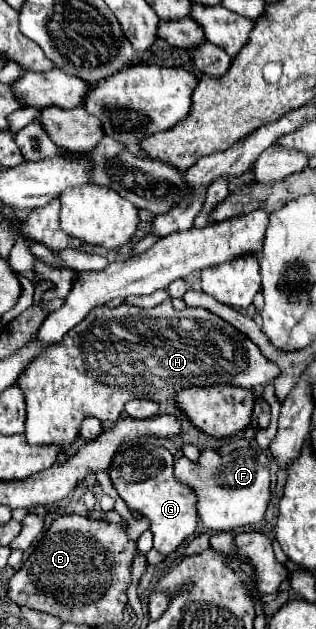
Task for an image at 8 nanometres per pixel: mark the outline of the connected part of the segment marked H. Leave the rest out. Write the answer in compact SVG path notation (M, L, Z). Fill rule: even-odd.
M169 300L155 308L137 308L137 306L117 306L117 308L95 308L85 320L81 320L73 330L65 334L59 344L53 344L37 358L25 374L19 378L19 386L25 390L27 400L27 422L25 436L31 446L47 444L59 446L61 452L71 454L75 440L81 430L81 422L89 416L101 418L103 422L121 416L123 406L129 400L143 398L153 402L165 402L173 398L183 388L191 386L241 386L255 390L263 384L273 382L279 376L277 364L267 360L261 350L249 340L243 332L231 330L213 330L209 340L189 338L189 308L177 312Z

